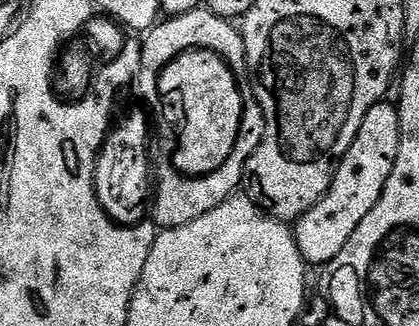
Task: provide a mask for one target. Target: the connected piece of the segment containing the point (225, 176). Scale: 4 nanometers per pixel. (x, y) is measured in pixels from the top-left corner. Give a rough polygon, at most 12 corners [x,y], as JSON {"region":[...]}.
{"region":[[244,90],[240,139],[230,160],[201,178],[165,168],[150,209],[169,230],[241,189],[262,144],[262,104]]}

